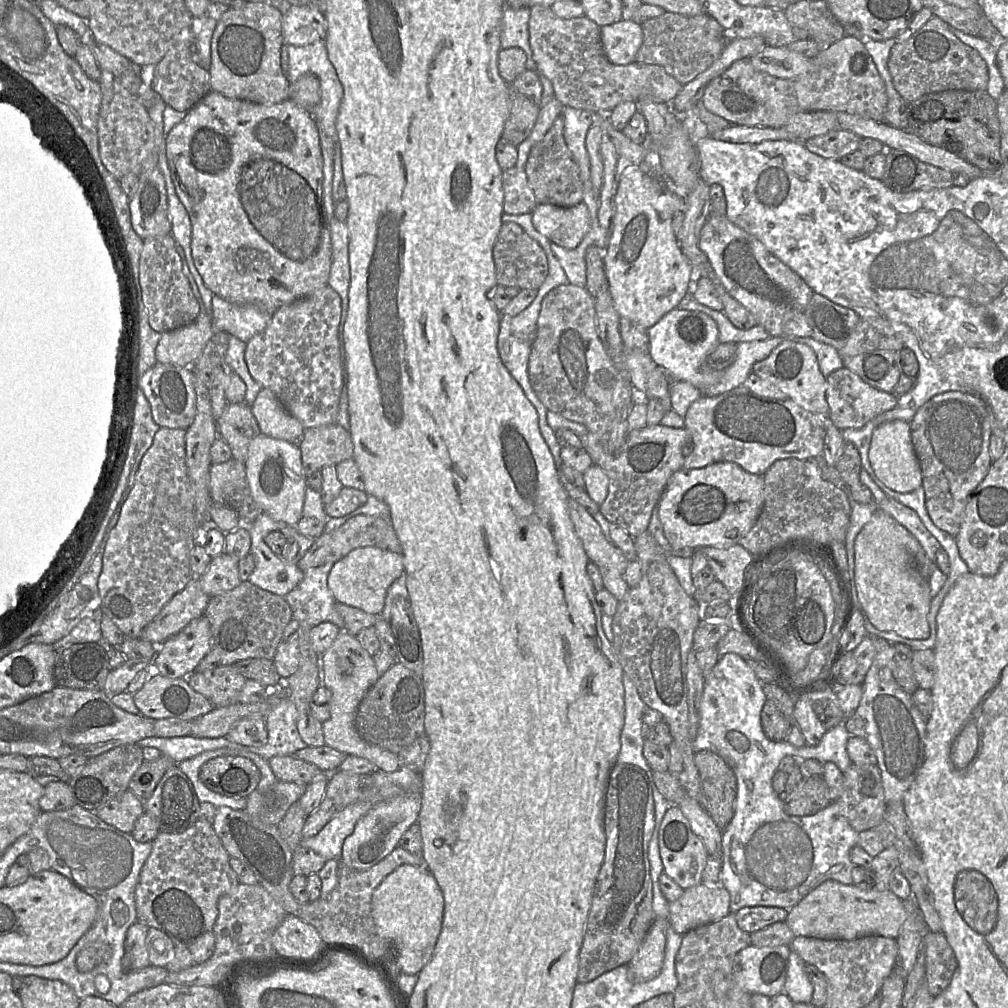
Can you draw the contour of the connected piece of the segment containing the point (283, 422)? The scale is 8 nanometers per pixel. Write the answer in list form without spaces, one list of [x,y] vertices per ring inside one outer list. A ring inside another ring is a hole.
[[[260,389],[251,410],[261,433],[290,443],[301,439],[304,433],[301,422],[284,408],[270,389]]]

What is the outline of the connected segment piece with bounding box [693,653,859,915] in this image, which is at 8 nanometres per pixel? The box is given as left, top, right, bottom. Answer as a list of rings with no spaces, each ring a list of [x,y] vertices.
[[[727,653],[721,656],[711,672],[704,679],[703,694],[700,703],[700,722],[697,735],[693,741],[694,752],[709,750],[720,757],[722,757],[726,763],[731,767],[737,785],[736,800],[735,800],[735,813],[731,822],[727,825],[725,829],[722,830],[722,848],[721,848],[721,860],[722,869],[719,876],[720,884],[729,892],[730,895],[730,912],[735,914],[737,911],[744,907],[779,907],[786,910],[790,910],[796,906],[803,898],[805,898],[812,890],[818,887],[820,884],[827,880],[834,880],[845,885],[852,885],[852,868],[854,864],[850,860],[850,850],[855,847],[858,843],[859,832],[857,832],[848,820],[838,814],[836,805],[831,805],[826,809],[819,811],[818,813],[810,816],[790,816],[783,809],[784,801],[780,799],[779,794],[773,789],[772,779],[774,774],[778,771],[780,762],[787,756],[793,757],[797,761],[802,761],[804,759],[816,759],[821,763],[832,762],[836,764],[842,772],[846,771],[852,764],[848,753],[847,753],[847,742],[850,736],[852,736],[848,730],[845,728],[844,724],[839,724],[836,727],[830,729],[822,737],[821,741],[816,746],[805,745],[803,747],[797,748],[790,744],[788,741],[774,742],[769,740],[763,731],[761,724],[761,711],[767,701],[767,696],[764,693],[762,683],[757,678],[755,672],[750,667],[750,665],[739,655],[735,653]]]

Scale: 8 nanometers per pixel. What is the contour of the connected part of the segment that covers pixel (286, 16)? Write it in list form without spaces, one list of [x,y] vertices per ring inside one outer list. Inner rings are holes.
[[[290,6],[282,15],[281,31],[285,45],[305,46],[325,38],[327,23],[312,6]]]

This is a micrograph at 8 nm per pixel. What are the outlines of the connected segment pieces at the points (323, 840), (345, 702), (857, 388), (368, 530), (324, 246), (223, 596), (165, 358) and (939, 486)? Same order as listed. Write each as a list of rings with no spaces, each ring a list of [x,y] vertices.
[[[356,802],[337,813],[315,836],[301,838],[299,845],[313,850],[325,860],[341,861],[344,840],[372,805]]]
[[[345,630],[323,652],[320,657],[321,683],[332,695],[330,700],[330,717],[323,722],[325,744],[344,755],[362,757],[375,764],[380,771],[392,772],[400,766],[397,754],[365,742],[355,728],[355,716],[358,706],[366,692],[380,677],[374,657],[364,649],[357,638]]]
[[[845,366],[827,377],[826,399],[829,418],[840,430],[862,428],[877,416],[894,409],[897,406],[897,397],[892,392],[884,392],[870,386]]]
[[[360,514],[348,519],[344,524],[330,532],[323,532],[315,539],[314,544],[297,562],[297,566],[305,571],[311,567],[334,564],[352,550],[360,547],[377,547],[402,555],[402,546],[393,528],[392,522],[379,516]]]
[[[209,91],[186,113],[184,119],[169,131],[165,143],[166,157],[175,190],[191,222],[192,258],[206,286],[214,295],[232,303],[254,305],[274,314],[279,308],[328,285],[332,245],[330,224],[323,205],[323,159],[318,130],[308,112],[289,98],[275,104],[262,104],[229,98],[221,93]]]
[[[242,581],[236,588],[211,597],[203,615],[210,623],[211,647],[194,671],[229,666],[250,658],[272,660],[284,629],[292,619],[292,609],[283,597],[250,581]]]
[[[199,314],[191,323],[162,333],[155,355],[158,363],[191,367],[214,335],[212,317]]]
[[[947,391],[935,395],[917,410],[910,429],[922,471],[928,514],[939,529],[955,538],[968,500],[992,463],[989,455],[992,430],[987,405],[974,394]]]

